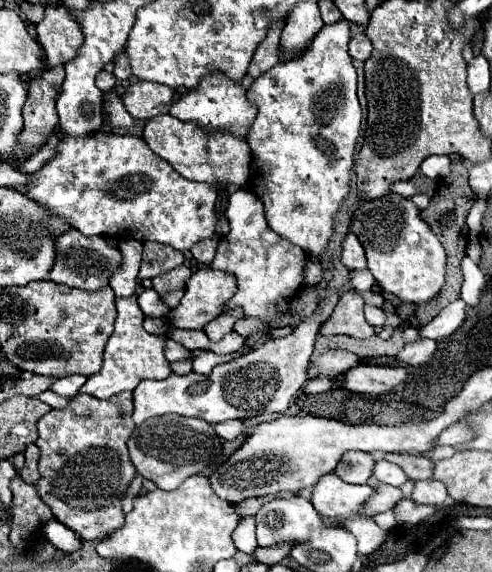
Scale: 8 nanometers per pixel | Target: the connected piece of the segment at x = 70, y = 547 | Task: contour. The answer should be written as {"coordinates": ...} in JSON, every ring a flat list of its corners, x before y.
{"coordinates":[[49,520,43,526,43,538,65,554,75,552,81,546,81,540,75,536,75,532,69,530,67,526,61,526,61,522,57,520]]}

